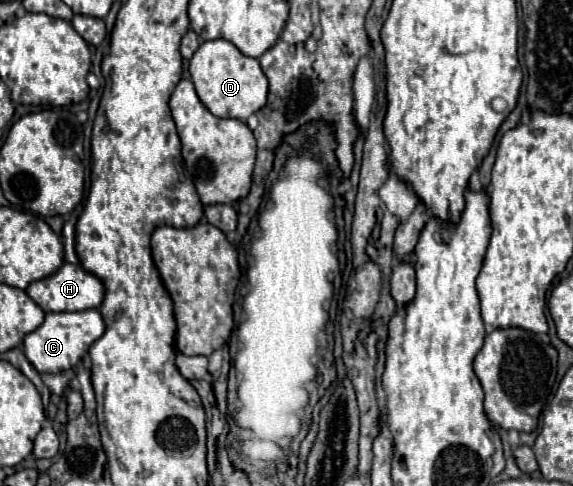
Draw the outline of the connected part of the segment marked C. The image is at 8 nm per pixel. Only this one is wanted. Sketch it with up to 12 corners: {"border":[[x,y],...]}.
{"border":[[98,309],[46,313],[24,337],[38,373],[74,367],[102,337]]}

